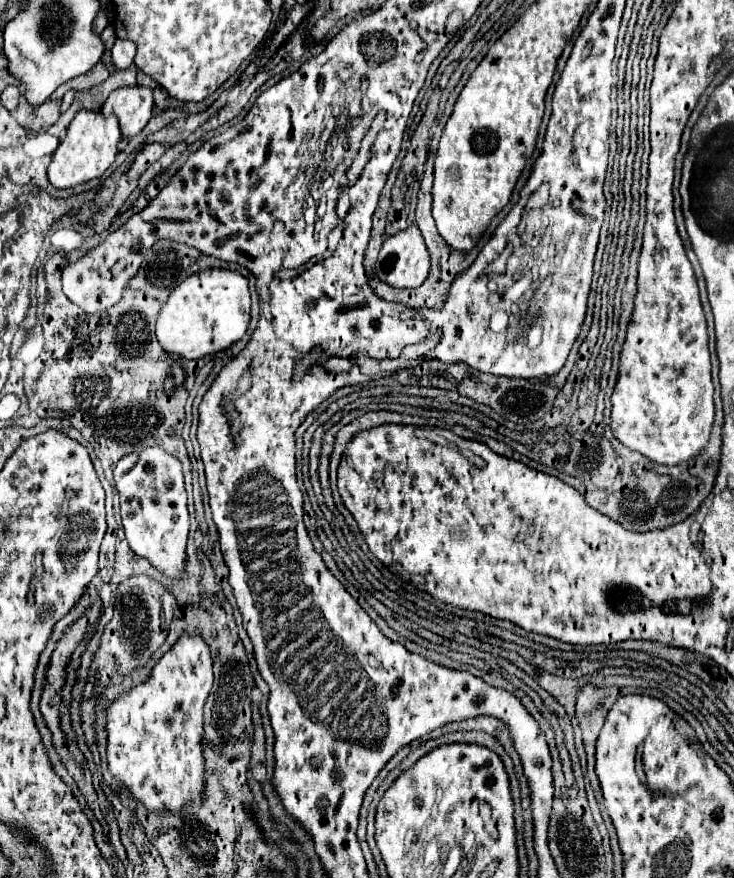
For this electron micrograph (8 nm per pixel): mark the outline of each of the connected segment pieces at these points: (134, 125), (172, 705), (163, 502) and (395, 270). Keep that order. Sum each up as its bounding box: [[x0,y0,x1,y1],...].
[[101,85,153,137],[109,631,211,813],[113,445,189,579],[375,225,429,289]]

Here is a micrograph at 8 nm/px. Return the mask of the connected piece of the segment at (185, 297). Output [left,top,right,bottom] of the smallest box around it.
[157,269,251,359]

